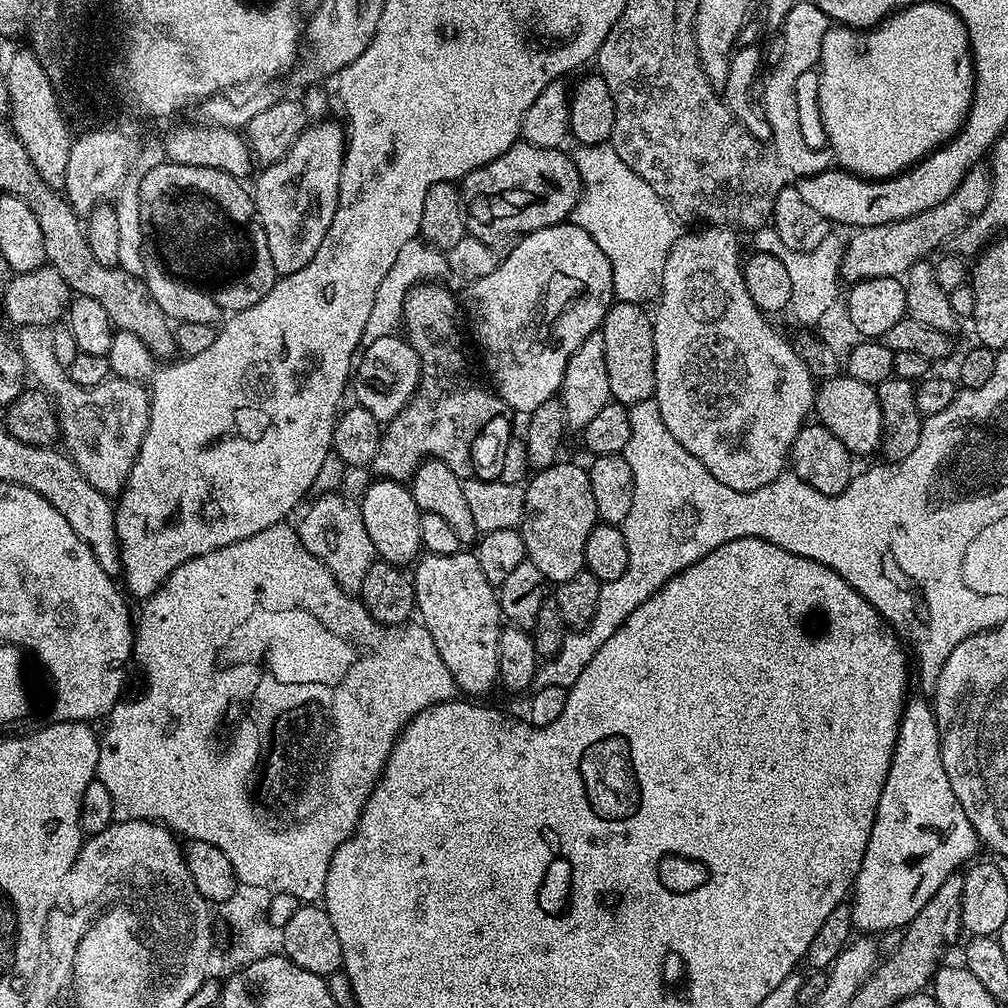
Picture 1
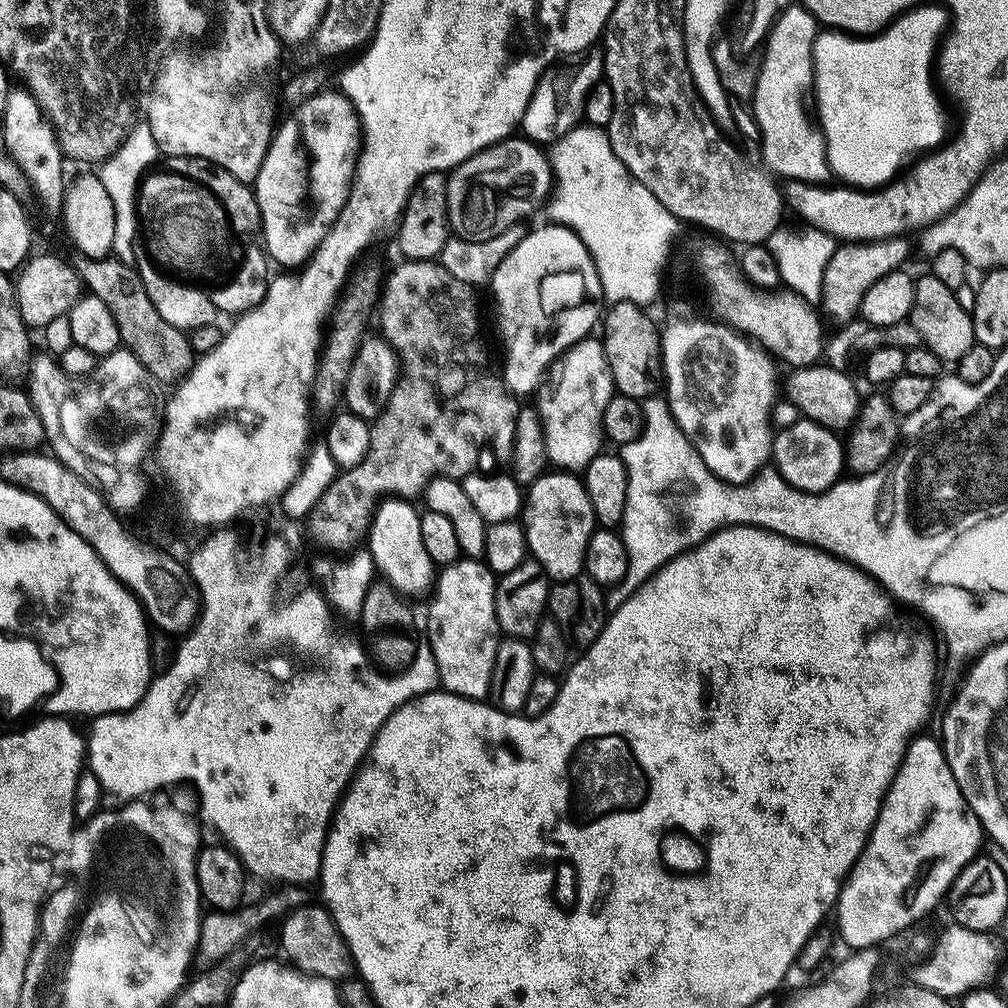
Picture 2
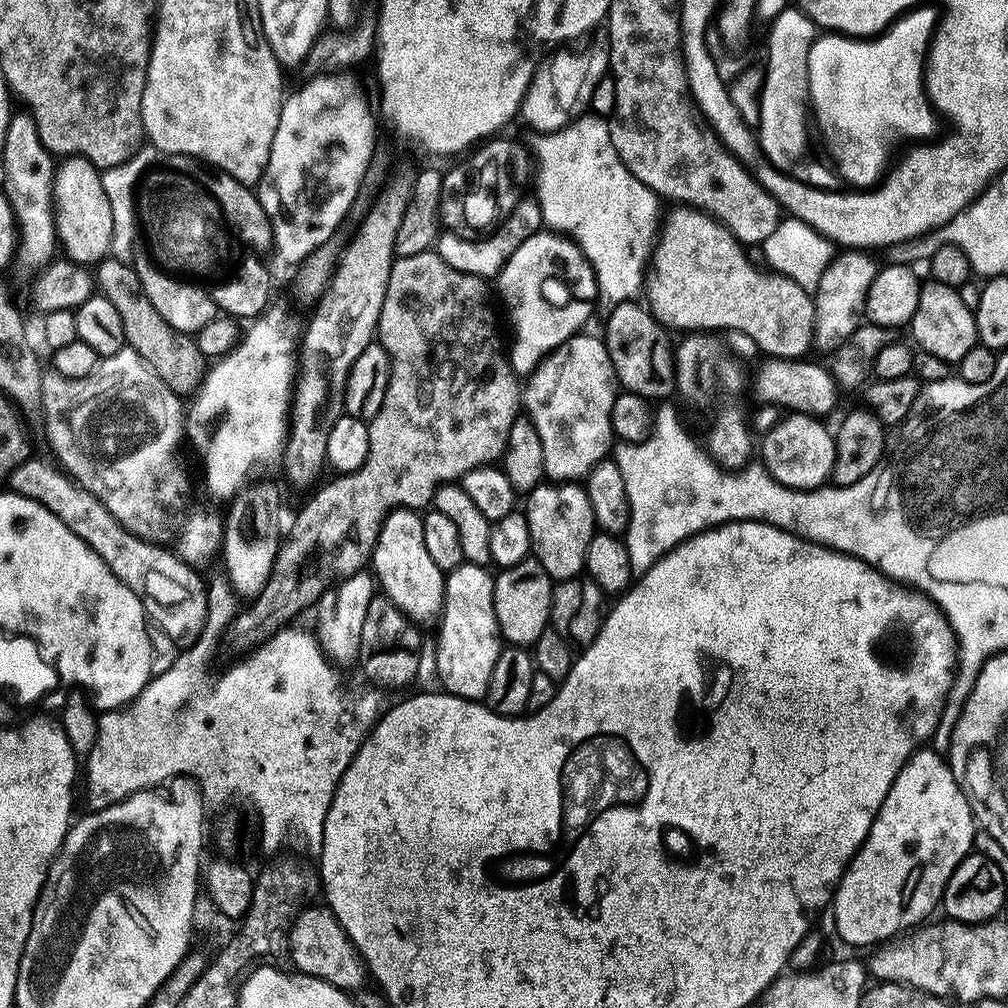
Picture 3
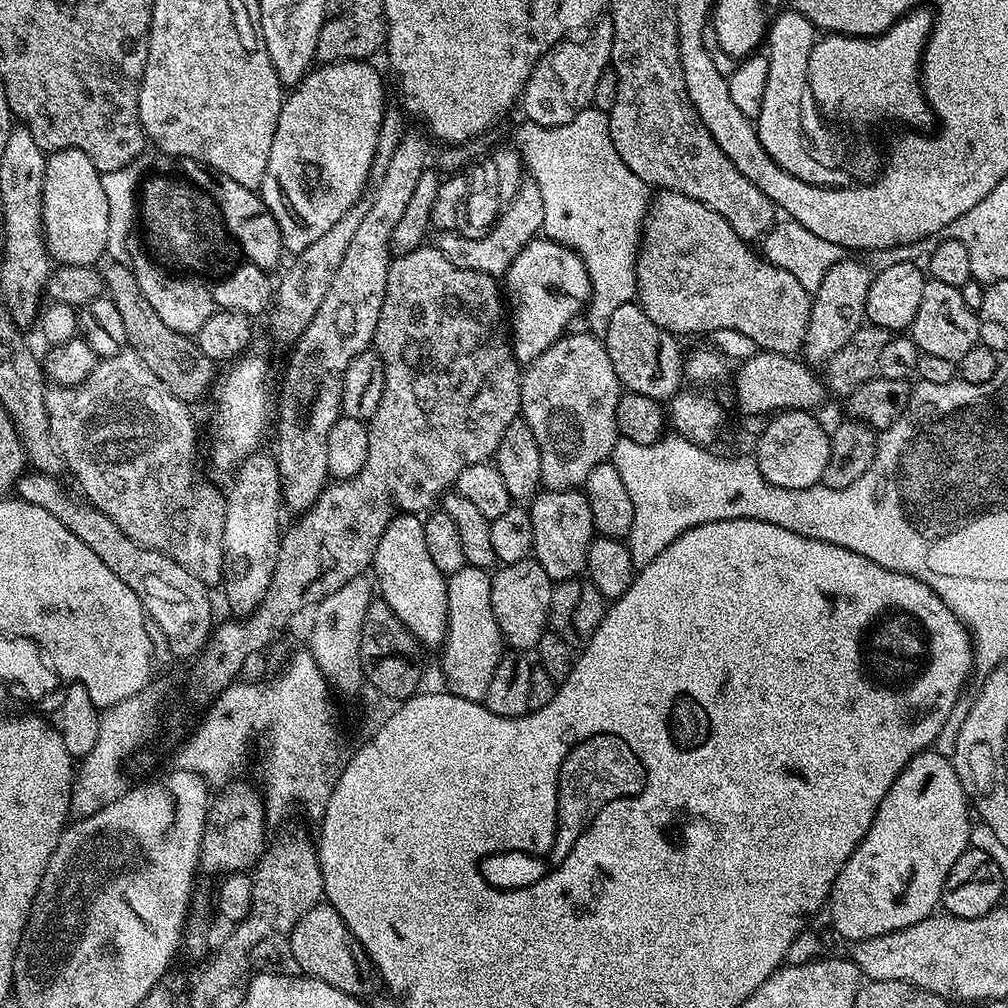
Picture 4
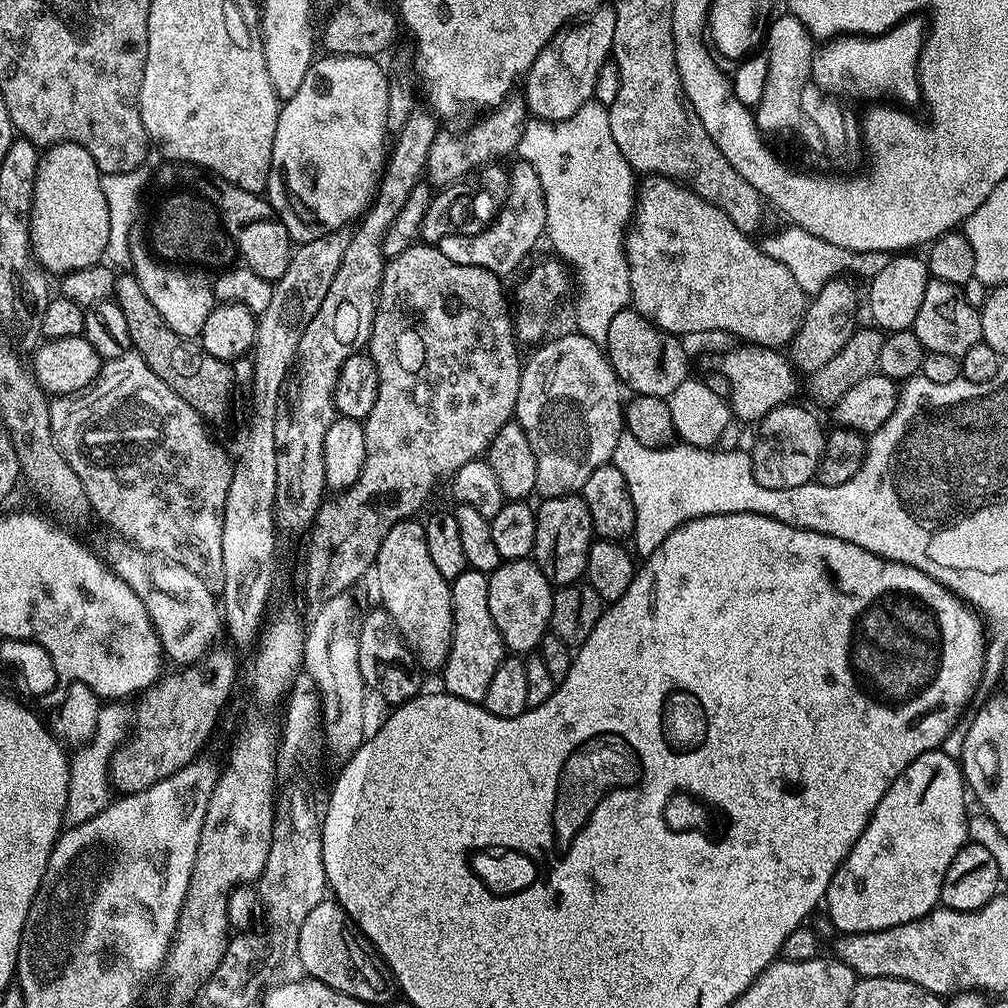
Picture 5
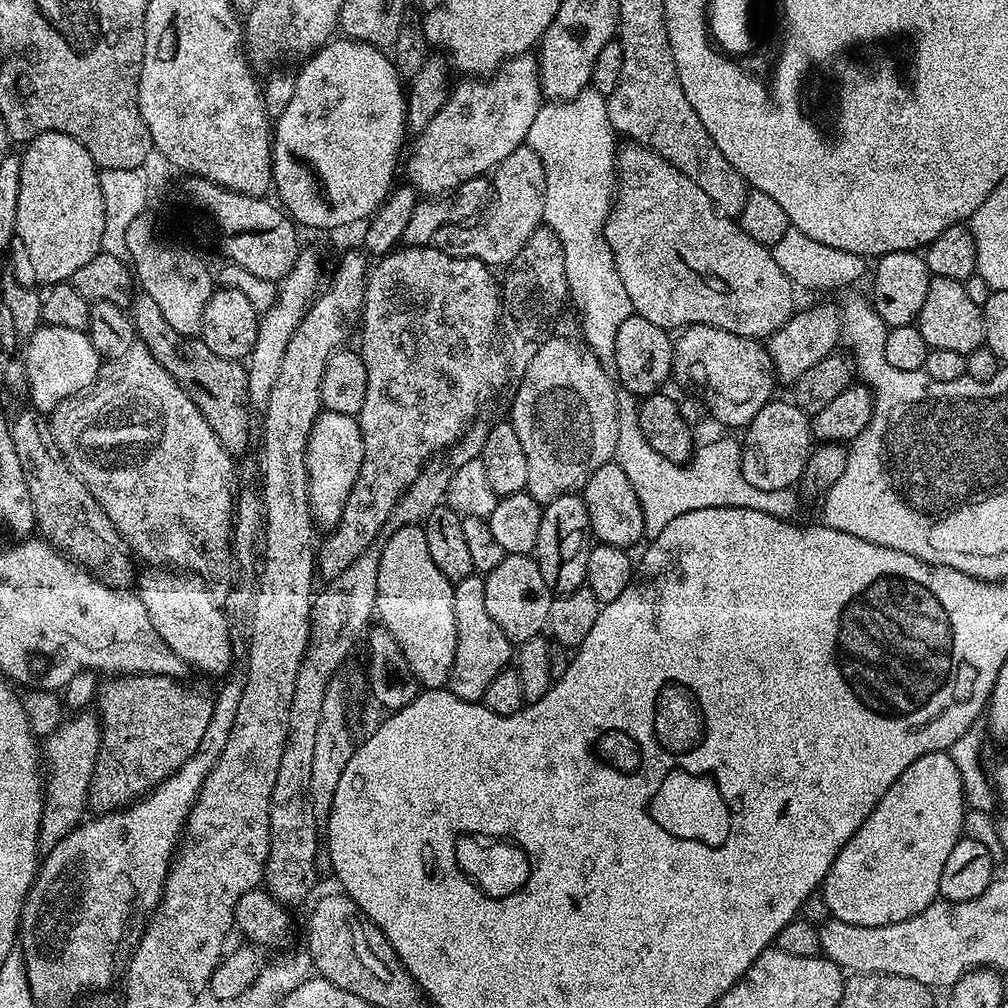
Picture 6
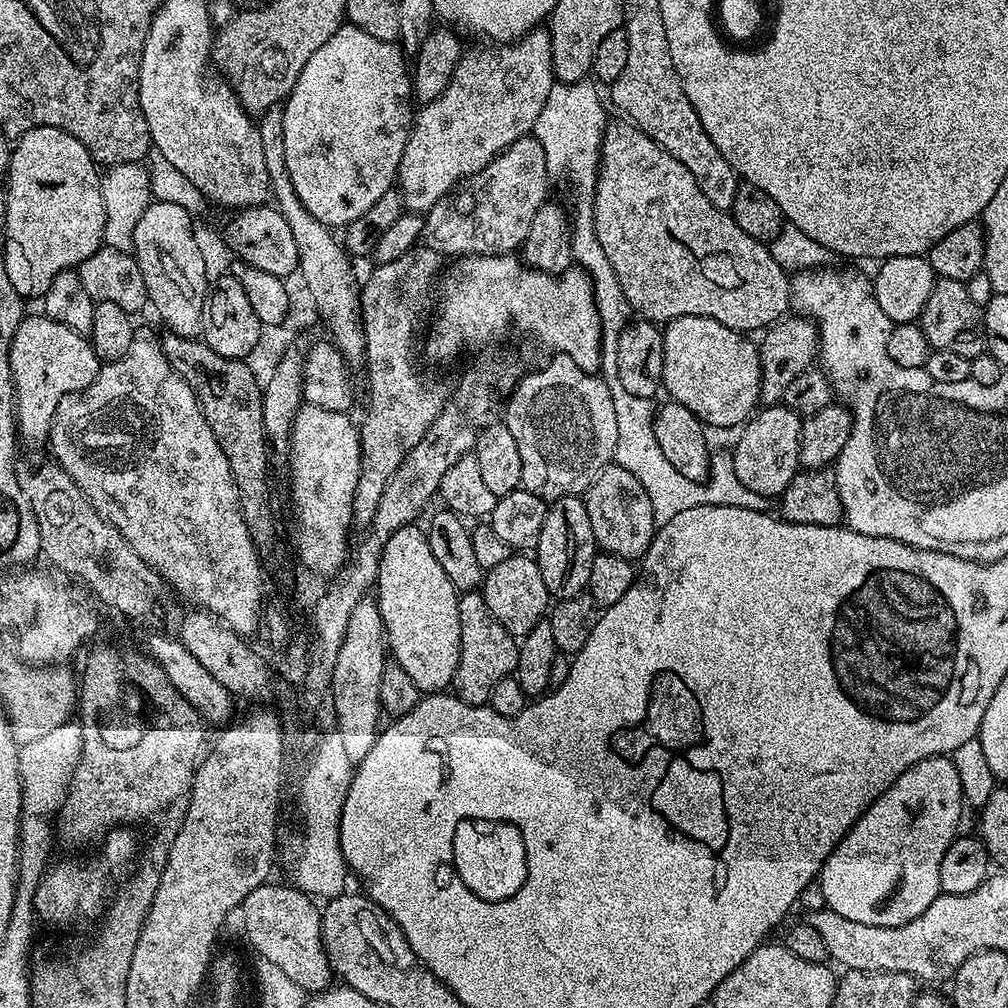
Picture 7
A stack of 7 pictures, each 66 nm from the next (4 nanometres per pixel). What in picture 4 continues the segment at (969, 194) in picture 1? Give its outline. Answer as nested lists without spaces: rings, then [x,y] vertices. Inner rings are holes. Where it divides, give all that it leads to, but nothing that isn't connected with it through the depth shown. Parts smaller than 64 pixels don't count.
[[[843,258],[822,278],[821,285],[812,296],[810,322],[806,326],[806,338],[802,349],[802,359],[809,366],[823,366],[828,363],[850,338],[865,323],[866,294],[872,285],[873,273],[867,263]]]

